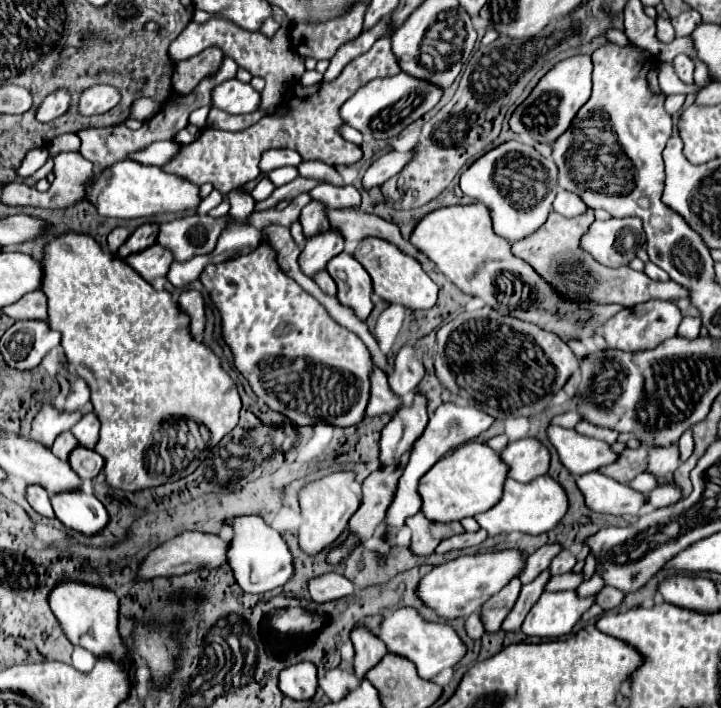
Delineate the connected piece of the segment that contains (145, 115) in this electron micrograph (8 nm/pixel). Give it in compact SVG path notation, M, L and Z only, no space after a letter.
M142 97L142 99L138 99L138 101L134 103L130 117L132 117L132 119L138 119L138 121L146 121L146 119L150 119L156 111L158 111L158 103L154 103L152 99Z

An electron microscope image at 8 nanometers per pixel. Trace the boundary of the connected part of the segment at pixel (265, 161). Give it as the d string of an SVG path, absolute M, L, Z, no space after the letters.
M270 149L270 151L266 151L266 155L262 155L262 161L260 161L262 173L268 173L268 171L278 169L278 167L286 167L288 159L300 161L300 155L296 151L290 151L290 149Z

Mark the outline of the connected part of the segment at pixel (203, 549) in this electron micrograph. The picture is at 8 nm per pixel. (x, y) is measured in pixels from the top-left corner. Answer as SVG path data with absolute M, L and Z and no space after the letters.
M182 533L166 543L162 543L160 547L156 547L154 551L150 551L144 561L138 567L138 579L140 581L150 581L154 577L166 577L166 575L184 575L202 567L220 567L226 565L226 547L228 543L222 541L218 535L206 535L206 533Z

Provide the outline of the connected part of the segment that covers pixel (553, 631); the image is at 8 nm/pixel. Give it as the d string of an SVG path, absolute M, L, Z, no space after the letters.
M576 591L542 593L542 597L530 609L526 621L522 623L522 633L542 639L568 635L590 605L594 605L594 597L580 599Z

